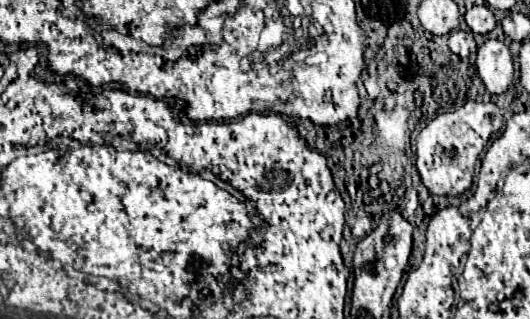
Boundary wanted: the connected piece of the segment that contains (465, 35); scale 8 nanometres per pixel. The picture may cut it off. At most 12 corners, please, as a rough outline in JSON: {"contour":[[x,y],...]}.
{"contour":[[454,30],[448,46],[460,58],[474,52],[472,32]]}

